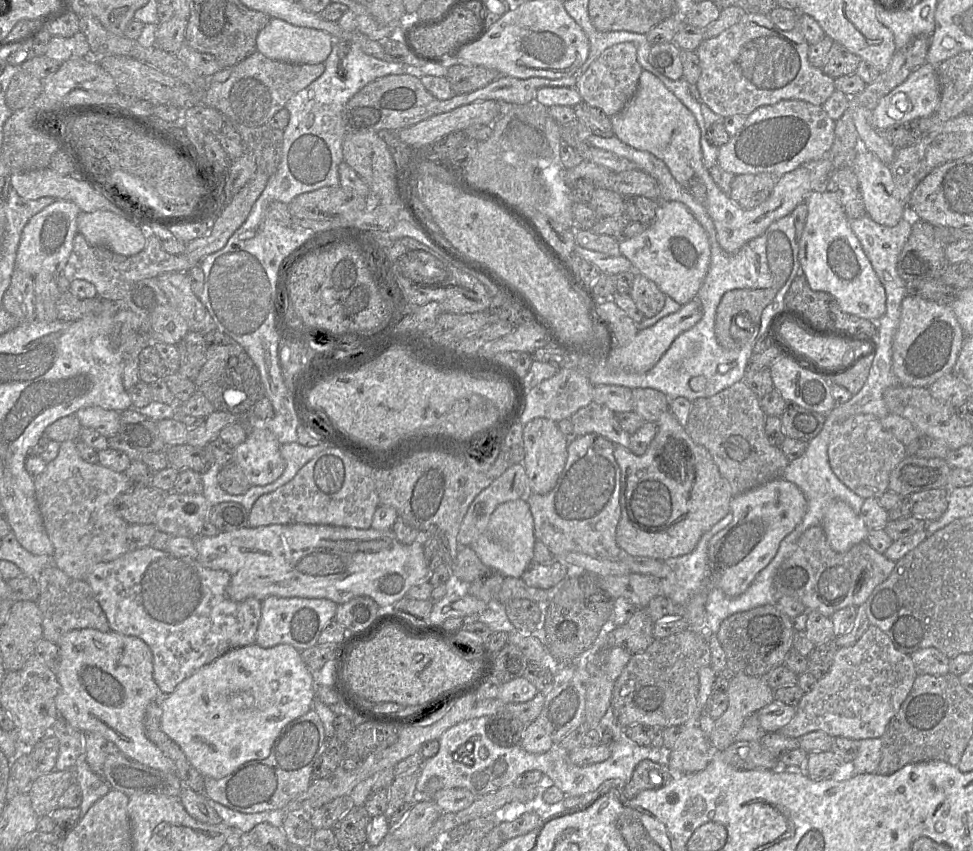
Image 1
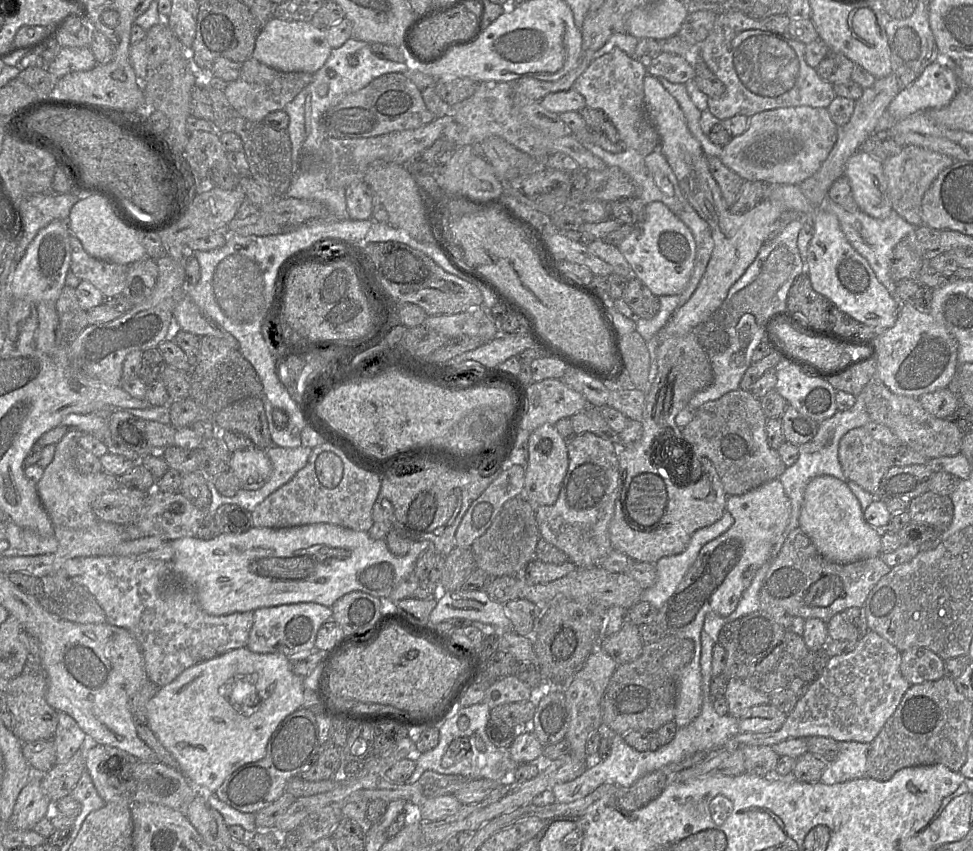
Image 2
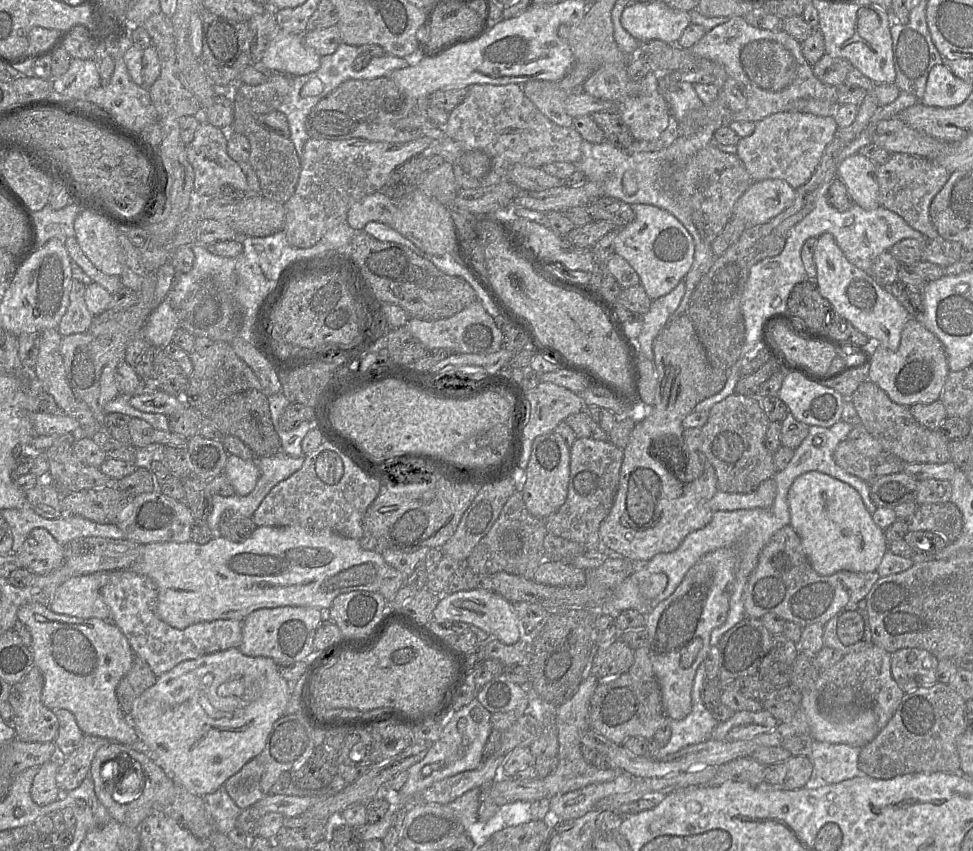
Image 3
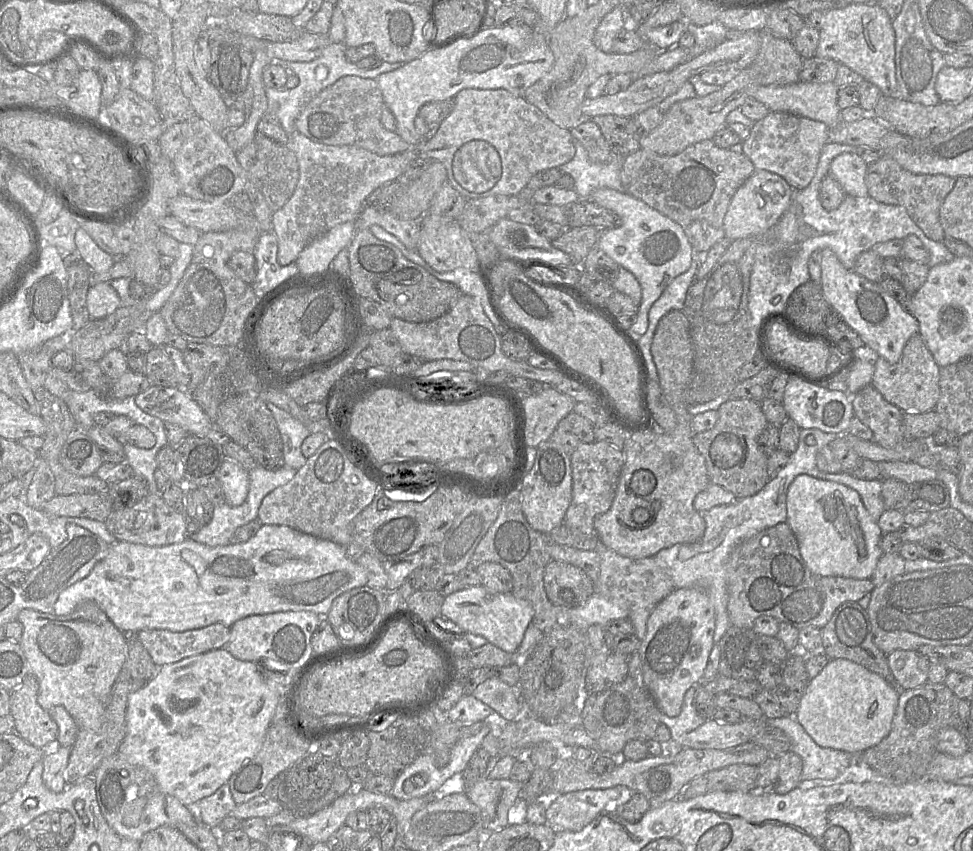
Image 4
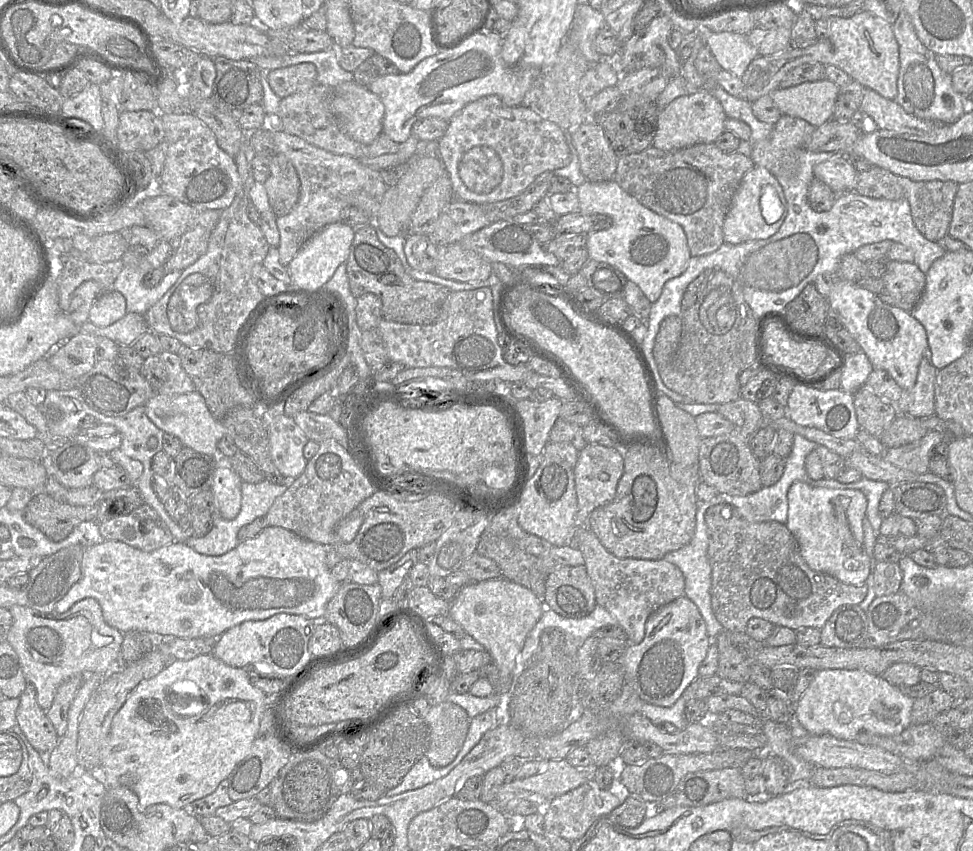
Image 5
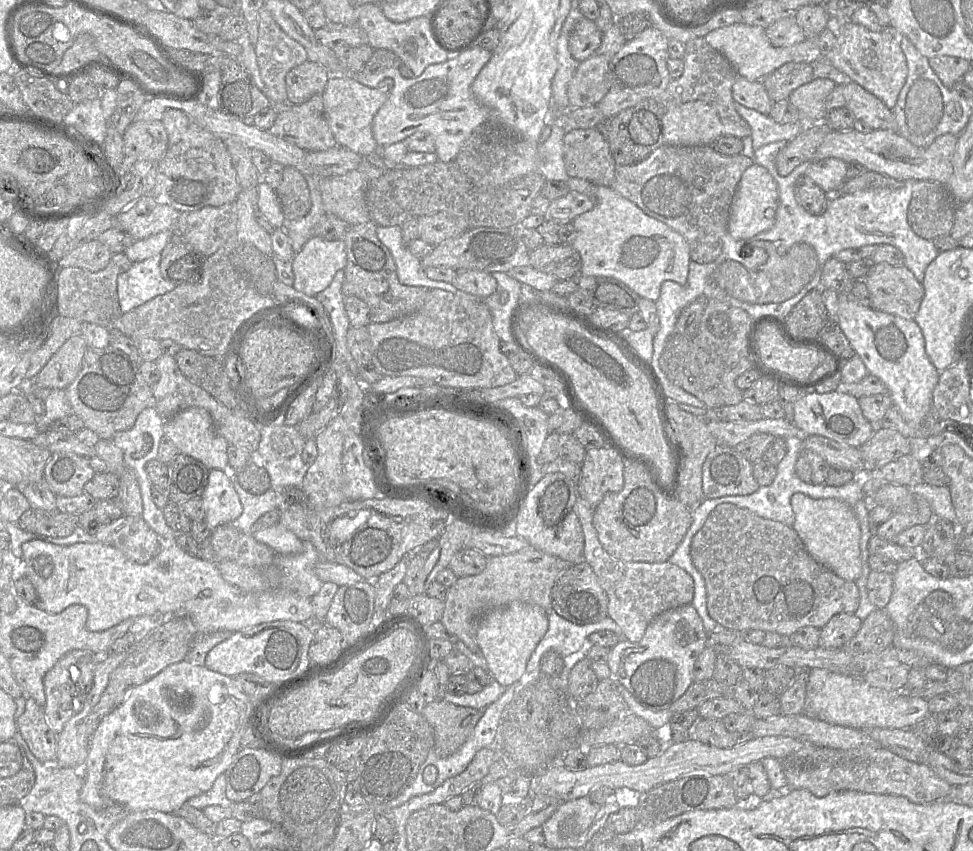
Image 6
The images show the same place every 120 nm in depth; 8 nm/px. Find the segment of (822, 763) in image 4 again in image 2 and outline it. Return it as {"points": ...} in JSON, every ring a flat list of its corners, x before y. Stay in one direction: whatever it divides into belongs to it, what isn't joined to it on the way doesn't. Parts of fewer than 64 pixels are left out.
{"points":[[847,741,838,742,838,746,838,755,831,762,827,762,820,782,835,784,866,777,870,743]]}

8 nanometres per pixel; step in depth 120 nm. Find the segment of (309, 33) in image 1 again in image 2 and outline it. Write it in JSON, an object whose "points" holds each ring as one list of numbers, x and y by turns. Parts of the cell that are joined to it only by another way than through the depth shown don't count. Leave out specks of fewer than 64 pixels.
{"points":[[273,17,260,31,252,57,282,72,314,74,324,65,331,50,326,39,326,29,317,28,311,22]]}

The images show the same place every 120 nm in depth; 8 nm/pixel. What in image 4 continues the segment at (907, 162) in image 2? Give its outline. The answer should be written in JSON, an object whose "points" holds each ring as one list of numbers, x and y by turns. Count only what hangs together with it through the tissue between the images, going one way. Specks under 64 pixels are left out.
{"points":[[883,154,867,167,865,183,868,195,874,200,905,207,912,221,930,239,942,242,945,234,939,219,940,207,951,192,956,178,946,175,914,174,901,167,891,156]]}

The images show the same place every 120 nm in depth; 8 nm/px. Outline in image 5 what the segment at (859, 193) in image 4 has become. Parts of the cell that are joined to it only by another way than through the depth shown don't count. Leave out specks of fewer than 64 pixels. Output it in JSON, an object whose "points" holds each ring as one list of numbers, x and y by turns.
{"points":[[840,156,817,164,813,174,814,178,824,182,838,194,854,190,858,172,847,156]]}

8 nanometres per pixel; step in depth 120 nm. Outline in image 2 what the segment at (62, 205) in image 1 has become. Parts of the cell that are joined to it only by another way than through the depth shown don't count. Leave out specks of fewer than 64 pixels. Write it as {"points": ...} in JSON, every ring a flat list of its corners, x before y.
{"points":[[54,220,40,229,17,264,11,283,13,299,22,299,34,303,42,301,56,303,70,270,71,249,70,229,65,221]]}

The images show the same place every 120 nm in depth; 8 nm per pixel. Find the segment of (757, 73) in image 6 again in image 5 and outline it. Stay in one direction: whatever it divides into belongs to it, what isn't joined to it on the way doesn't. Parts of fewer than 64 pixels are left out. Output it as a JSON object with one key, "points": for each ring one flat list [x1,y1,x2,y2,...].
{"points":[[704,31,704,45,710,48,711,53,725,71,741,78,748,65,759,56,757,49,752,46,745,34,734,32]]}

